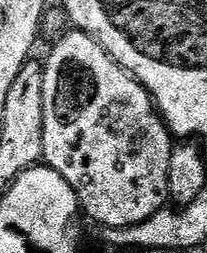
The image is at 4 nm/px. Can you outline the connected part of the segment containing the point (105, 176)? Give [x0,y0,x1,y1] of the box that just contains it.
[42,29,176,229]

